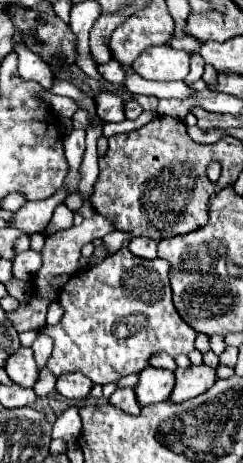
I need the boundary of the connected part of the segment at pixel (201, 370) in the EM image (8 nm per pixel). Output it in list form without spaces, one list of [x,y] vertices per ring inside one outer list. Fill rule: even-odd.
[[[190,365],[188,369],[176,369],[176,387],[170,395],[174,403],[182,403],[196,395],[206,393],[216,381],[216,371],[208,365]]]

